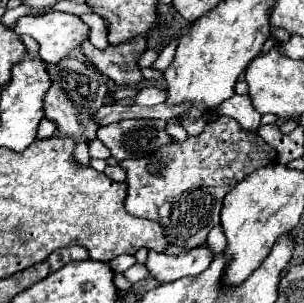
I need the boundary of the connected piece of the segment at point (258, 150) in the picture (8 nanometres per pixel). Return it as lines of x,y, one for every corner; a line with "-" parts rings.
219,117
215,123
209,123
205,131
197,137
189,137
185,143
171,143
171,147
161,147
155,155
147,155
143,159
125,159
119,165
127,171
127,199
125,209
143,219
157,221
169,231
169,241
177,247
199,247
199,243
207,241
209,231
219,223
219,213
223,207
225,195
247,175
257,171
259,167
275,163
277,153
257,133
245,131
233,117

